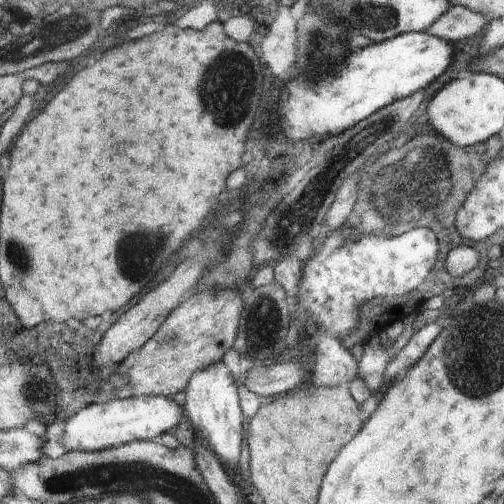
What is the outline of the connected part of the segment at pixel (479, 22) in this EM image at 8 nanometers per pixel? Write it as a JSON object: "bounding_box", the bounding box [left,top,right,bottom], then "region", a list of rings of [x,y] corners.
{"bounding_box":[425,5,489,44],"region":[[[451,5],[425,32],[450,44],[458,40],[474,42],[488,23],[489,18],[482,13],[471,11],[462,5]]]}

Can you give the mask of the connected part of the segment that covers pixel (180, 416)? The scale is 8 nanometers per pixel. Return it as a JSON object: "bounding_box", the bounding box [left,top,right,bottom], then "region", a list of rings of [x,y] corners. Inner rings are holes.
{"bounding_box":[62,395,186,452],"region":[[[162,395],[115,397],[104,402],[86,405],[66,419],[62,442],[69,451],[96,452],[120,447],[134,441],[149,441],[172,430],[178,422],[186,420],[183,406],[171,397]]]}

